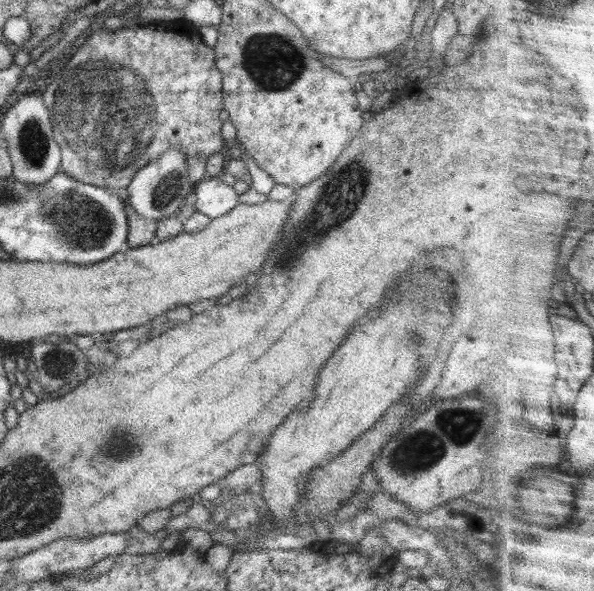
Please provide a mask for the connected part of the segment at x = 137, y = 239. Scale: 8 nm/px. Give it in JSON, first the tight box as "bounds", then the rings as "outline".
{"bounds":[113,188,158,248],"outline":[[[116,188],[113,193],[122,197],[124,201],[126,211],[126,217],[128,218],[128,237],[127,242],[130,248],[136,248],[152,243],[156,243],[155,229],[158,220],[148,219],[142,217],[139,213],[129,204],[124,193],[124,189]]]}

